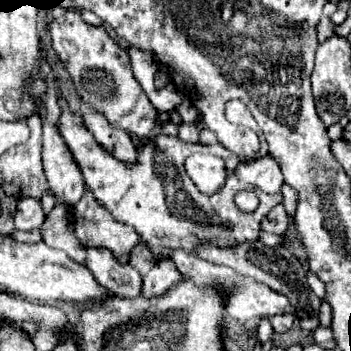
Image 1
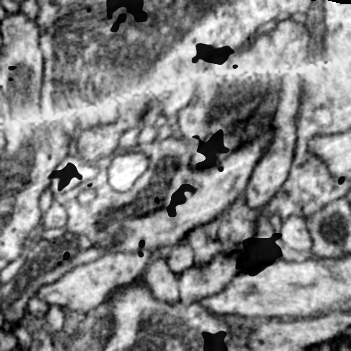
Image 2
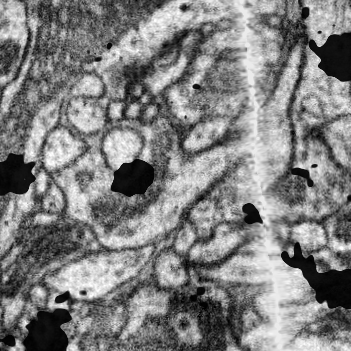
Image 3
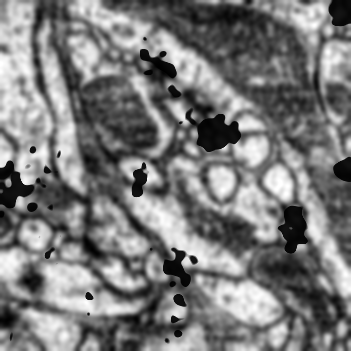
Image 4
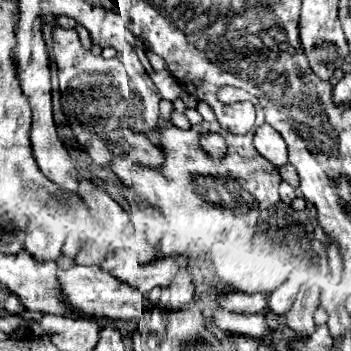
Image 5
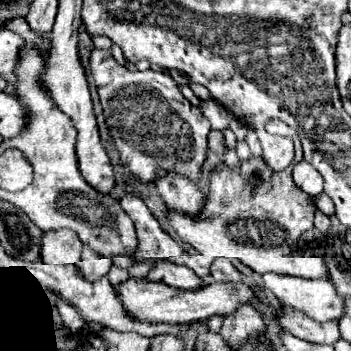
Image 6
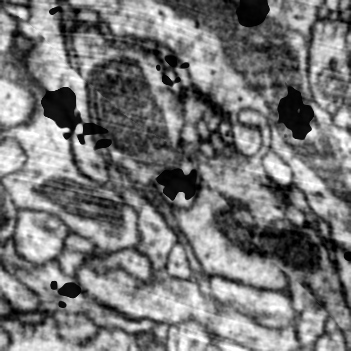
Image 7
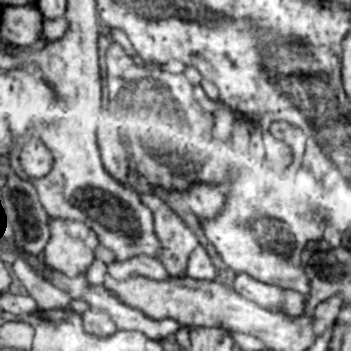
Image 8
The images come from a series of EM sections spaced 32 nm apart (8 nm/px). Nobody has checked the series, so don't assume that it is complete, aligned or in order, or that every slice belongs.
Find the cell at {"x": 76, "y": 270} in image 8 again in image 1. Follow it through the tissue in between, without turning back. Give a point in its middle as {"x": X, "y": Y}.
{"x": 30, "y": 215}

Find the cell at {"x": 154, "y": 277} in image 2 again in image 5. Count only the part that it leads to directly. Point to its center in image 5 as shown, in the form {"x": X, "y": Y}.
{"x": 181, "y": 292}

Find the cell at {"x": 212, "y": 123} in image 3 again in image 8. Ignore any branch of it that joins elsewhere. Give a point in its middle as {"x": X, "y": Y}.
{"x": 206, "y": 204}

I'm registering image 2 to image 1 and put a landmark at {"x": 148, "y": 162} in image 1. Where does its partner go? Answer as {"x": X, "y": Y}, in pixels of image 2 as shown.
{"x": 185, "y": 163}

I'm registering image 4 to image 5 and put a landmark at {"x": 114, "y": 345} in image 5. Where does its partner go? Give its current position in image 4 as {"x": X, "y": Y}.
{"x": 95, "y": 346}

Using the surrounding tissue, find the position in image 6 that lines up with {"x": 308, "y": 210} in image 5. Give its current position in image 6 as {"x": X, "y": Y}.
{"x": 344, "y": 237}

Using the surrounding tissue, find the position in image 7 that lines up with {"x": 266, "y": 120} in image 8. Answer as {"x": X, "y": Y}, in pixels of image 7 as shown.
{"x": 235, "y": 108}

